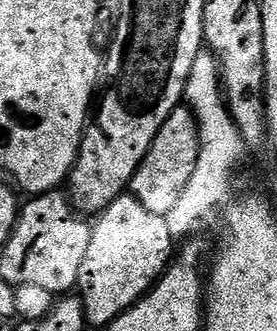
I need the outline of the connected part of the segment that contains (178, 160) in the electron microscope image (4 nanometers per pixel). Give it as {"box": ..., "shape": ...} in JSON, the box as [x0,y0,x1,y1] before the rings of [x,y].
{"box":[129,104,199,218],"shape":[[[181,104],[173,112],[169,112],[169,120],[165,120],[165,124],[161,124],[161,132],[157,132],[157,136],[153,136],[153,144],[149,144],[149,152],[145,152],[145,160],[141,160],[131,181],[129,192],[137,200],[141,200],[141,204],[145,204],[145,208],[149,208],[149,212],[157,212],[157,216],[166,218],[169,212],[173,212],[177,200],[181,200],[181,192],[185,192],[185,186],[192,179],[198,160],[199,120],[190,106]]]}

